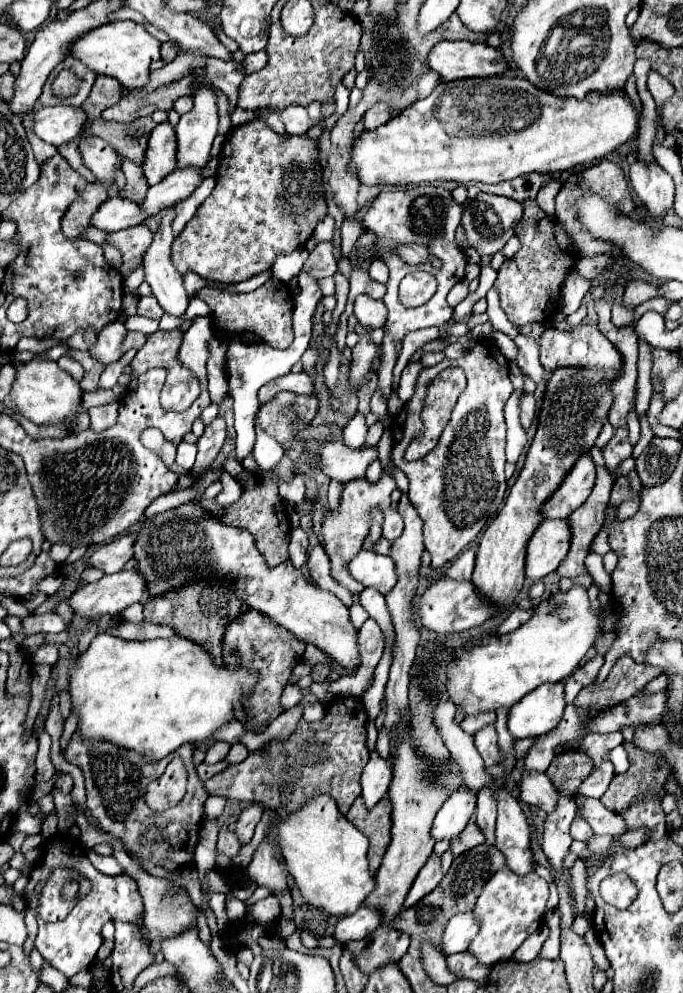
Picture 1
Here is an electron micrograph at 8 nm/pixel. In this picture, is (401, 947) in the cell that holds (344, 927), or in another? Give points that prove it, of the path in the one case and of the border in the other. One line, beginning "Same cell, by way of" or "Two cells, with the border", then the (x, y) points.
Two cells, with the border (343, 945), (352, 940), (363, 940), (384, 924)

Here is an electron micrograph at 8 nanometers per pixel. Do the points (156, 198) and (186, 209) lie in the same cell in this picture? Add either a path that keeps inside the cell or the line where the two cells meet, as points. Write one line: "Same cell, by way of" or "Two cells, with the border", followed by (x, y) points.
Two cells, with the border (174, 207), (178, 202), (189, 198), (202, 185), (205, 177)

